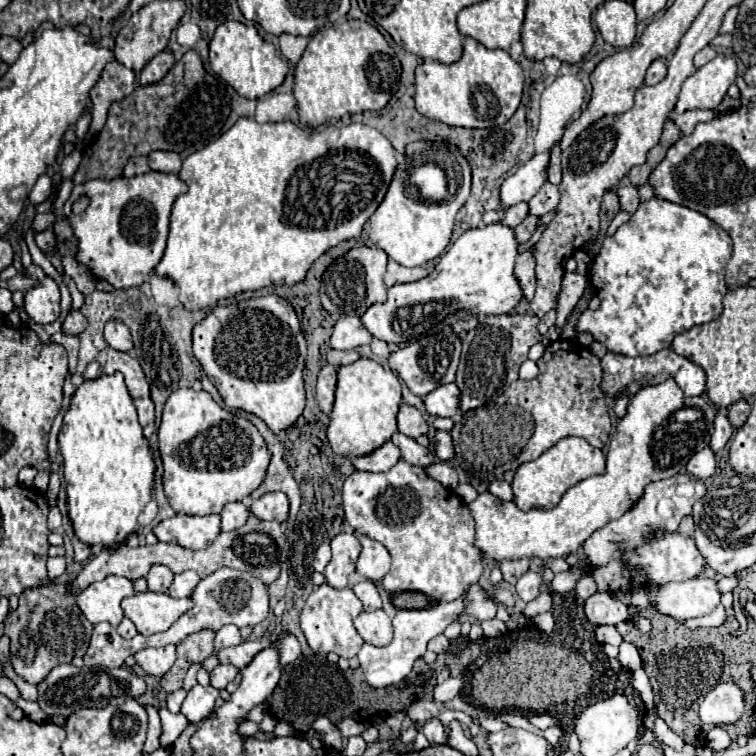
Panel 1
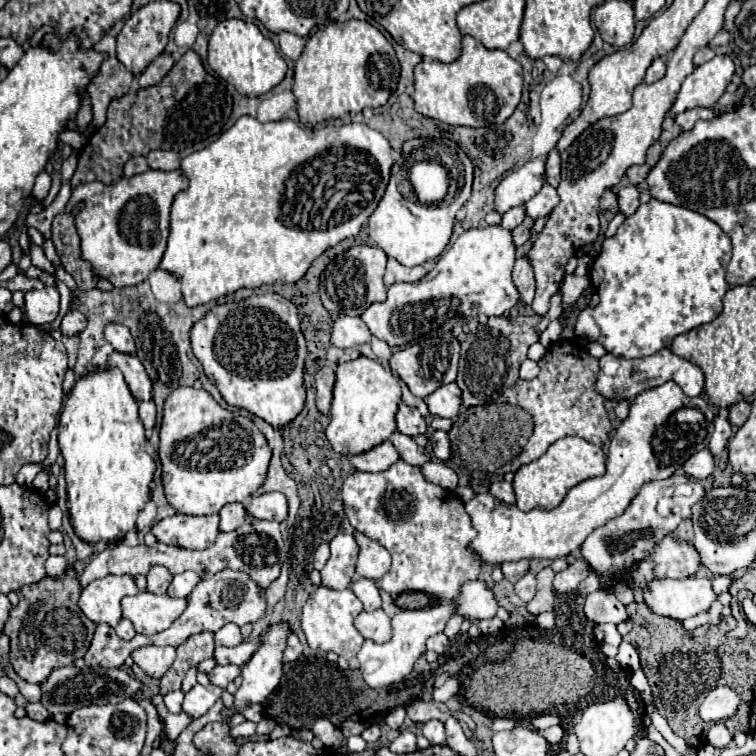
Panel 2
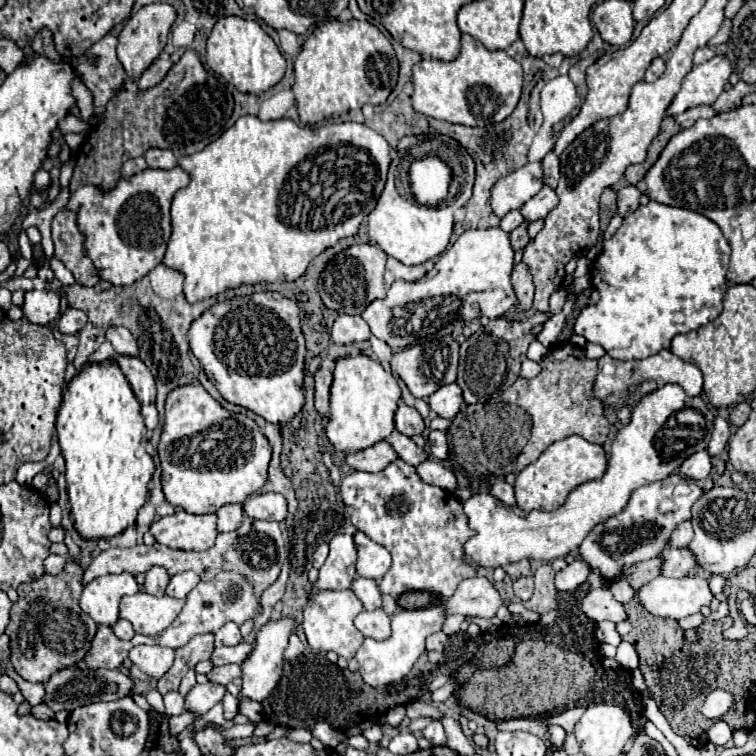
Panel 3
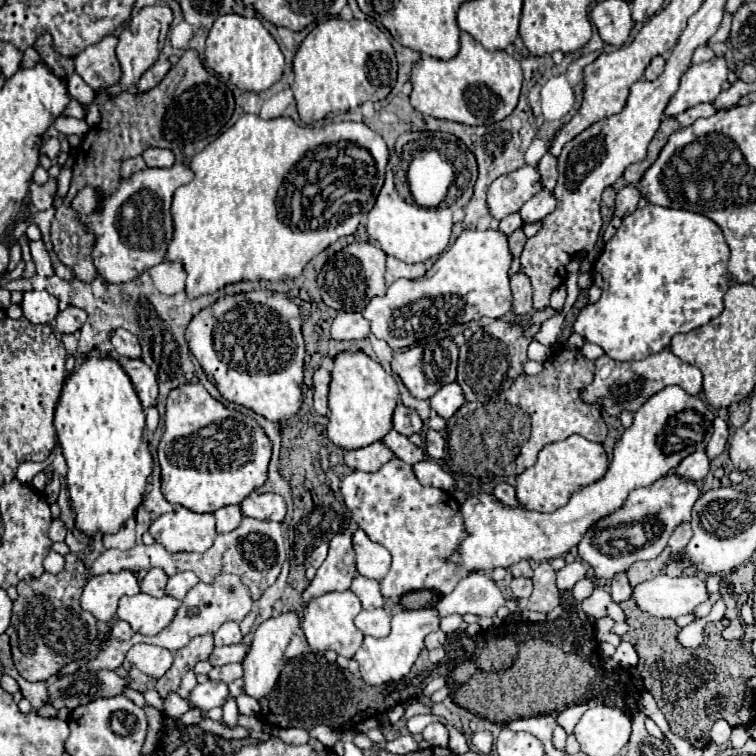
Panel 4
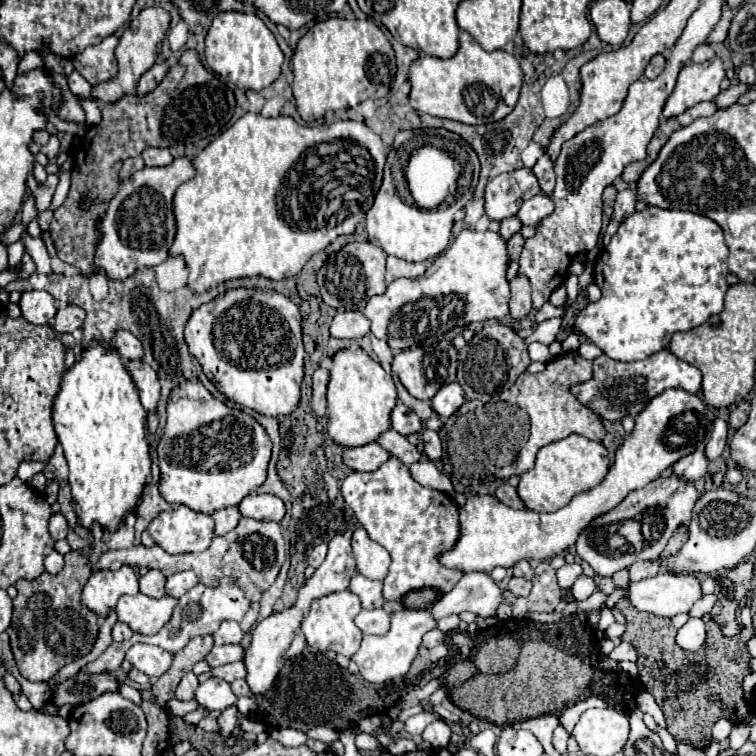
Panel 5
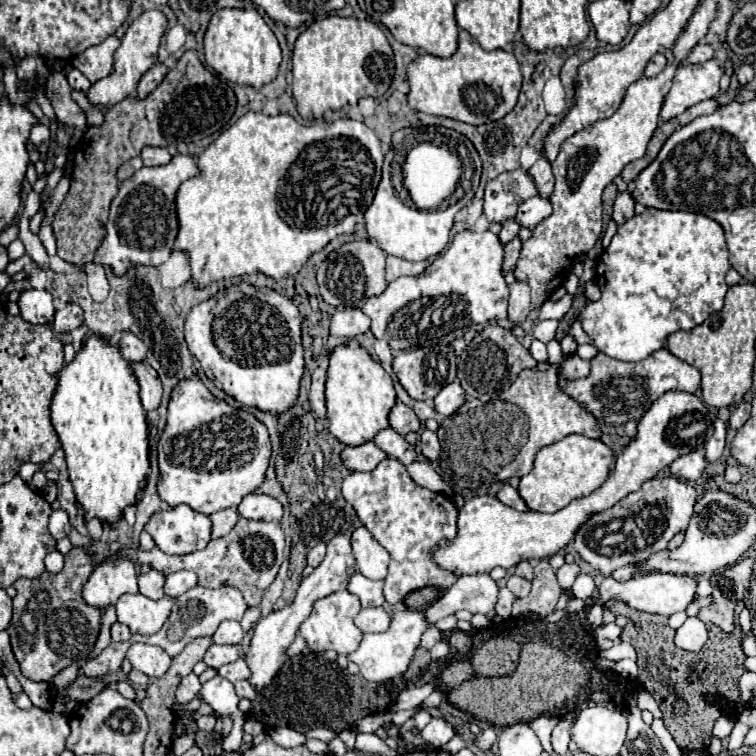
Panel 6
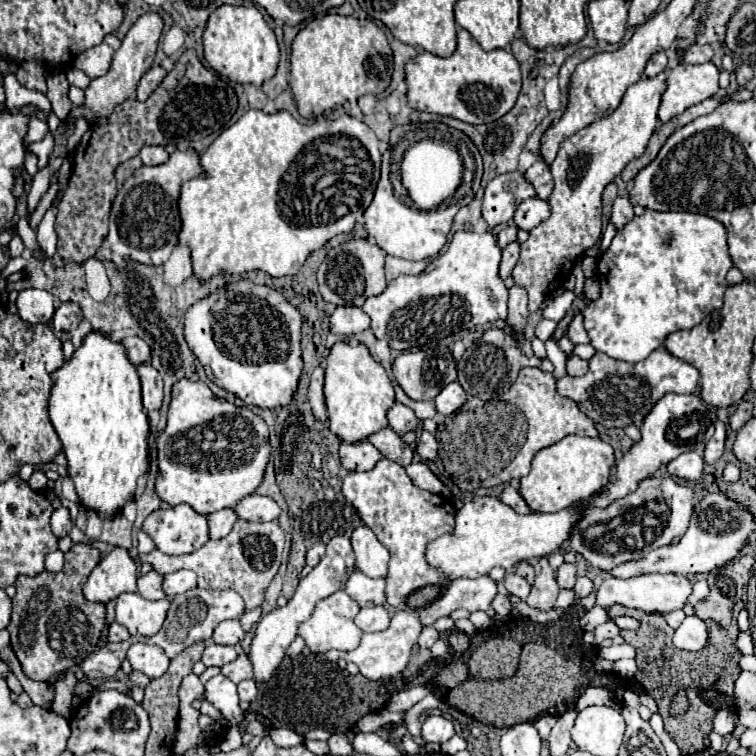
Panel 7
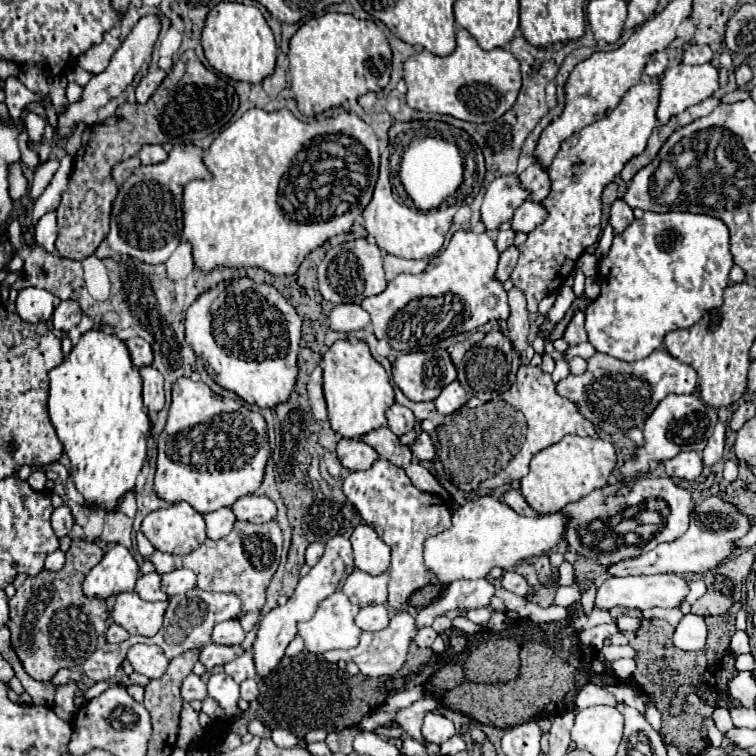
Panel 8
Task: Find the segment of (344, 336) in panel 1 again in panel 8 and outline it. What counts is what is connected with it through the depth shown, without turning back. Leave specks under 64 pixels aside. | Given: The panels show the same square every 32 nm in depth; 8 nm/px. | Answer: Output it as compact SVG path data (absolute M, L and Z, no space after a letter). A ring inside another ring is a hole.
M338 304L332 310L328 322L330 322L330 330L348 334L348 332L356 332L356 330L366 328L370 324L370 316L358 304Z

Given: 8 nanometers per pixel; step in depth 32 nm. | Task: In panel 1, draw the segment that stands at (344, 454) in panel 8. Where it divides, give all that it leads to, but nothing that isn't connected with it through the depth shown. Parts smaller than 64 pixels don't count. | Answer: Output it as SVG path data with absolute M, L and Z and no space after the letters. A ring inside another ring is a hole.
M386 442L380 446L376 452L360 458L352 458L352 464L356 470L366 470L366 472L386 472L390 470L398 460L402 458L400 448L394 442Z

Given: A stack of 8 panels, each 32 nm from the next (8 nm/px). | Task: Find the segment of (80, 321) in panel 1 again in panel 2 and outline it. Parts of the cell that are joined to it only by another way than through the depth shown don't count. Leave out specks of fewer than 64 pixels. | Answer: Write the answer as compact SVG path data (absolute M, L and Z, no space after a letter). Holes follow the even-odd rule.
M70 310L62 320L60 332L66 336L74 336L74 334L80 334L84 328L86 328L86 316L78 310Z

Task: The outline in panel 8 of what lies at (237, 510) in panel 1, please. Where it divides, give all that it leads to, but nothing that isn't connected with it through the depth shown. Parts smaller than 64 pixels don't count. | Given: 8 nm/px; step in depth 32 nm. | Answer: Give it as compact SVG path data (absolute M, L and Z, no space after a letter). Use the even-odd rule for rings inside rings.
M220 508L216 512L206 514L204 520L206 520L206 528L208 528L208 538L218 540L218 538L224 538L226 534L230 534L230 530L236 522L236 516L230 508Z

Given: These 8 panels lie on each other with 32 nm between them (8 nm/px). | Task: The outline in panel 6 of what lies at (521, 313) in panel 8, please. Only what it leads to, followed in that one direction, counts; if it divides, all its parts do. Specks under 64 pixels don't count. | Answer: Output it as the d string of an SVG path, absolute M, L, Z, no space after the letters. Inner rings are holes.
M512 282L510 284L510 306L508 318L512 322L522 322L530 314L530 288L526 282Z

